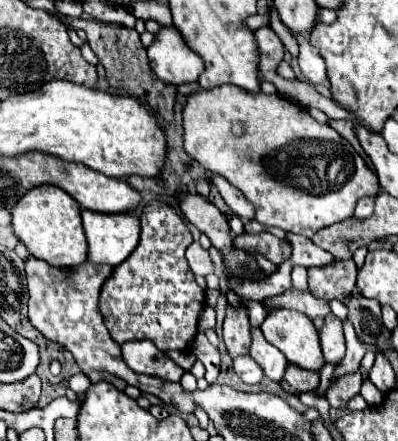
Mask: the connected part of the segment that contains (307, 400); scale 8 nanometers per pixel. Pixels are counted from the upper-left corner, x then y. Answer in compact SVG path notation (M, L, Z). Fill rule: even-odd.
M315 389L315 391L305 391L305 393L301 393L301 395L299 395L299 399L301 399L301 403L303 403L303 405L307 405L307 407L315 407L315 409L321 413L323 421L329 421L329 419L327 419L329 403L327 403L327 399L325 399L323 395L319 395L319 391L317 391L317 389Z

